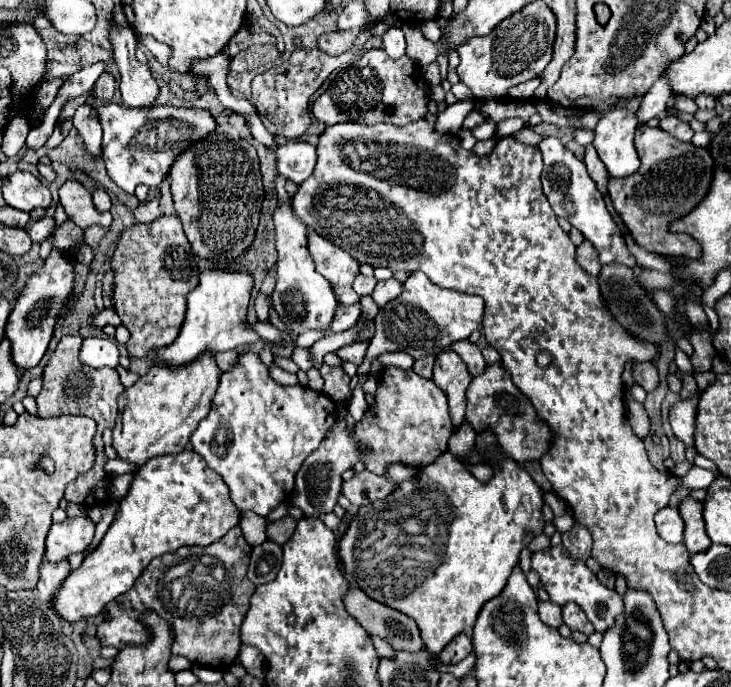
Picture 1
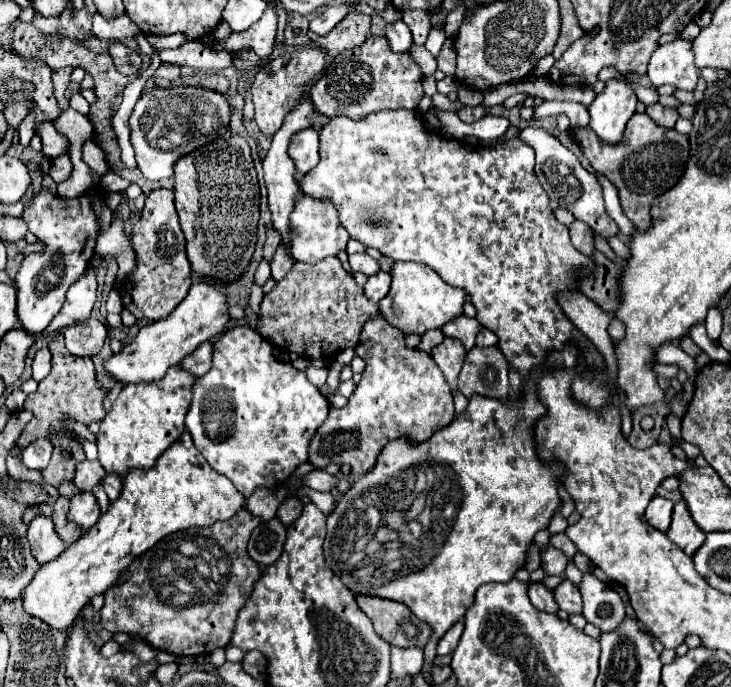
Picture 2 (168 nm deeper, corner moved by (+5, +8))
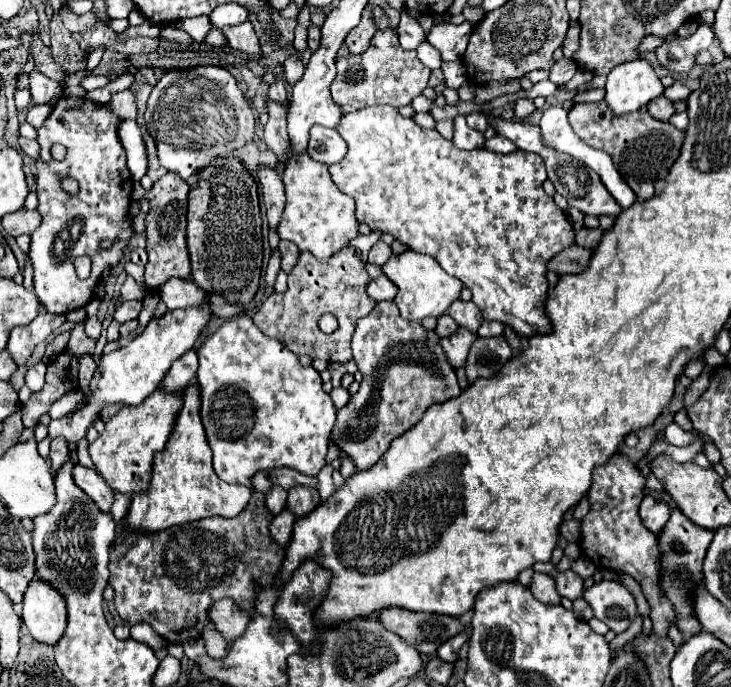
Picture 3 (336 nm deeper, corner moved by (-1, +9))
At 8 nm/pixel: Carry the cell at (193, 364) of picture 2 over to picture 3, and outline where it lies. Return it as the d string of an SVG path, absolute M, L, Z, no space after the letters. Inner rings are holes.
M191 349L171 365L171 369L167 371L167 375L165 375L163 383L161 383L161 389L181 391L183 387L191 385L195 381L197 367L199 367L199 357L197 357L197 351Z

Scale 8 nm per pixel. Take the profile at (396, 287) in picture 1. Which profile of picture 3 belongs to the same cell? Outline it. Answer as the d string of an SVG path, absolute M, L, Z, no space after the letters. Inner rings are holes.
M385 275L373 279L367 285L367 295L375 301L391 301L395 297L395 293L397 293L397 287Z

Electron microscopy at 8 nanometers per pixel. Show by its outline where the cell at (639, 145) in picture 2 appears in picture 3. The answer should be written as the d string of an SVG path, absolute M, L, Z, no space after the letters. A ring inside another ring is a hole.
M603 101L575 105L569 111L569 123L583 143L611 155L617 171L633 189L639 203L645 203L655 195L655 183L667 177L669 169L681 153L685 139L683 131L679 131L671 123L657 121L647 111L635 111L631 115L623 115L623 119L615 119L611 111L607 111Z

